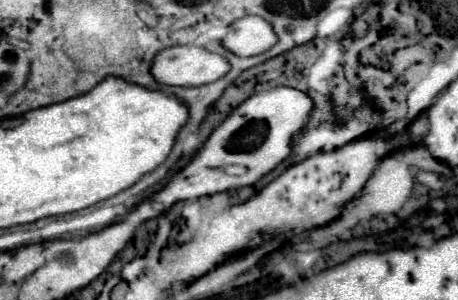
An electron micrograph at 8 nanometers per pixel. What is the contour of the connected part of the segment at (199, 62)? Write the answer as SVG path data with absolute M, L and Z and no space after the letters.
M170 46L160 50L152 64L150 74L158 84L166 86L202 86L222 78L230 64L220 56L198 46Z

